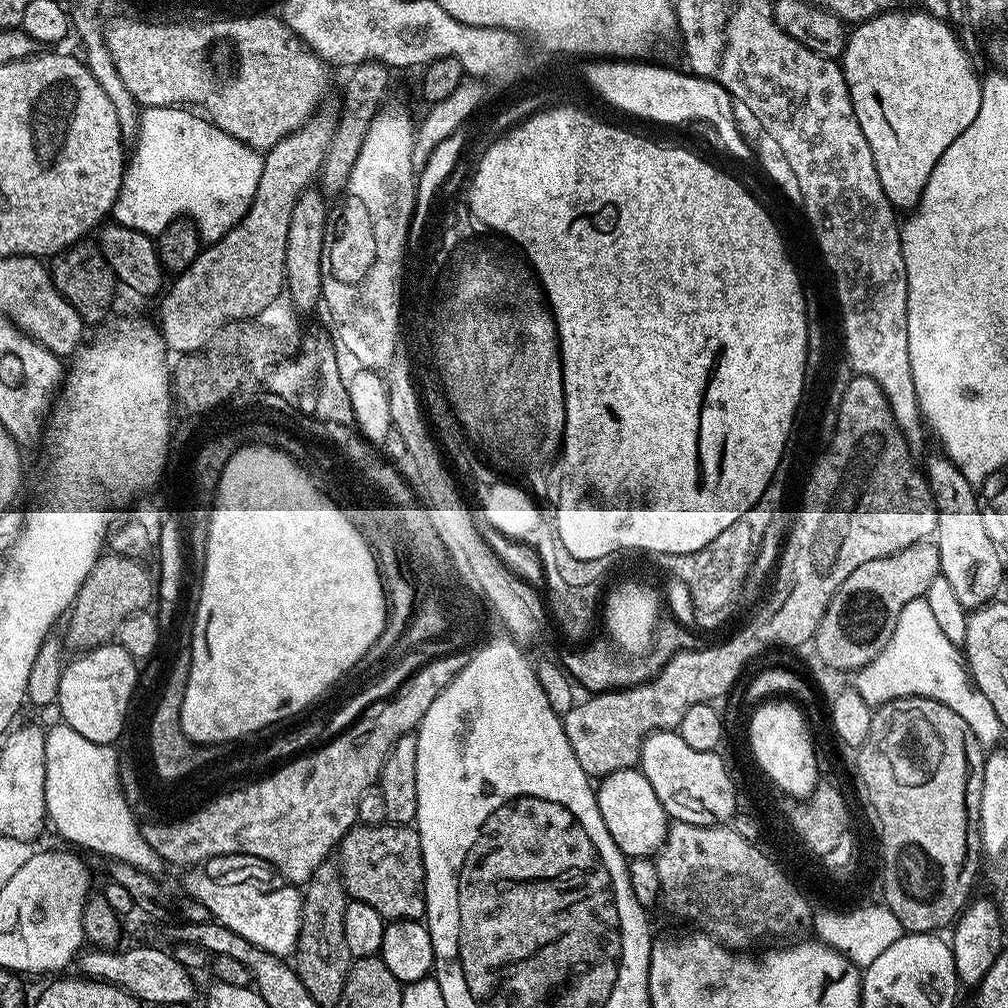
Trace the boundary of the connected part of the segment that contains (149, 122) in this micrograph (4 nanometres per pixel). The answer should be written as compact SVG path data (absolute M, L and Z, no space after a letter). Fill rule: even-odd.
M184 106L144 108L139 113L136 130L136 145L133 148L131 145L124 180L120 183L120 193L114 205L115 223L156 238L181 218L187 218L205 241L223 240L247 215L252 205L262 177L264 156L237 136L231 136L217 124L211 124L203 115L195 116Z

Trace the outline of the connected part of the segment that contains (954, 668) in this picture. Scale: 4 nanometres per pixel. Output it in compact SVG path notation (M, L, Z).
M927 599L906 602L884 649L859 669L855 676L854 690L869 706L883 706L891 704L893 700L913 696L937 700L950 706L954 714L962 714L970 730L974 730L984 746L1001 729L998 714L994 714L994 706L990 706L986 694L974 687L959 649L952 645L946 634L942 634Z

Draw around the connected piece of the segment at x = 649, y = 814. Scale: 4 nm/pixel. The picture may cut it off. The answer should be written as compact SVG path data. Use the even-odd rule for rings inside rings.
M636 768L612 772L599 781L596 804L600 807L602 822L610 830L610 838L628 858L652 858L664 848L670 829L670 817L664 811L654 786Z

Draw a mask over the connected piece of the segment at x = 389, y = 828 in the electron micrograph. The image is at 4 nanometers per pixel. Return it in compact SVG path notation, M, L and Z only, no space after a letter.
M387 822L375 826L353 826L338 845L338 871L352 900L374 906L385 921L425 919L428 903L424 893L424 855L415 827Z

